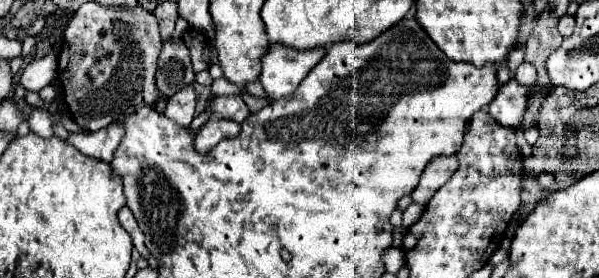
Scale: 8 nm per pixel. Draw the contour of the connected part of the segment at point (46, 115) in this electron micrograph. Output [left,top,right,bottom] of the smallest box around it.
[29,107,53,137]

